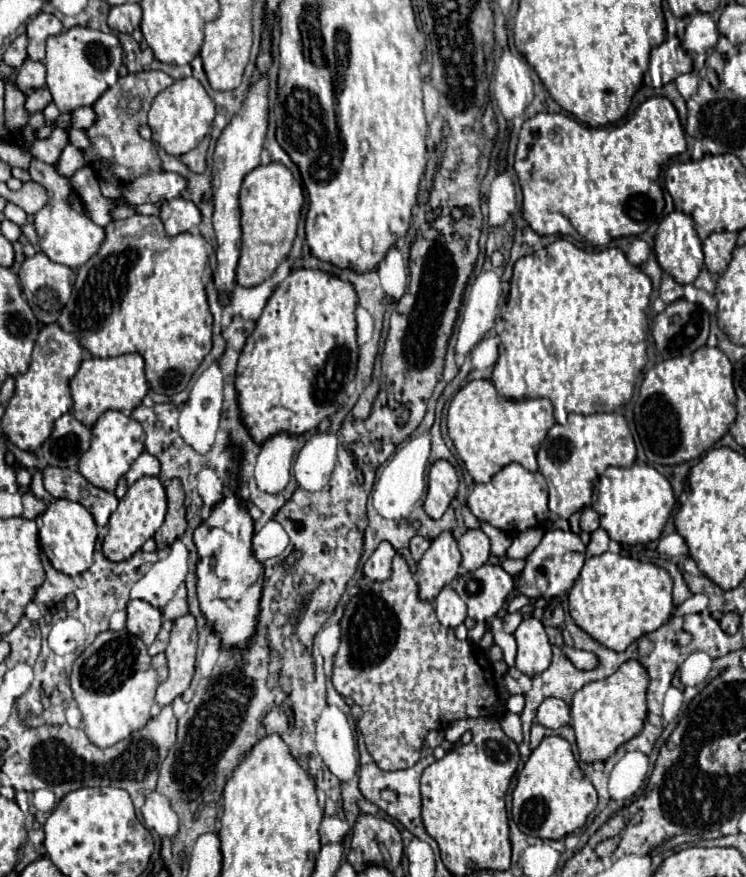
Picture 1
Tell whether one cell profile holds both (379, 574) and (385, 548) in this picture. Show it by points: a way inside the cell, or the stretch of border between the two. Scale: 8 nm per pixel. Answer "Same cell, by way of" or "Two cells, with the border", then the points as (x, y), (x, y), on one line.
Same cell, by way of (377, 561)

